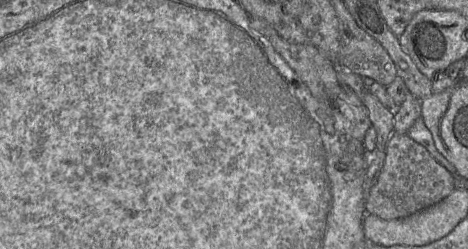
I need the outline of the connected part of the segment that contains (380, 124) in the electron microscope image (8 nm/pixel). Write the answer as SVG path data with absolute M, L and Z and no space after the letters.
M368 90L362 94L360 99L367 108L371 124L377 133L376 149L386 151L387 142L394 133L394 111L385 107Z

